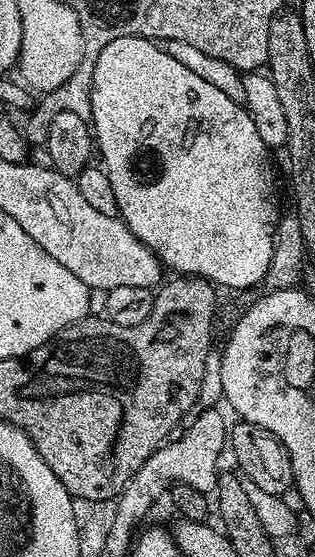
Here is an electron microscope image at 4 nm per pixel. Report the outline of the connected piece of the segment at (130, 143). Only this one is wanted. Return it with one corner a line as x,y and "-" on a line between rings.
124,36
115,38
103,46
99,58
95,62
93,89
91,90
91,110
93,118
91,127
95,137
95,148
99,153
107,178
111,178
111,190
115,190
117,216
139,238
139,242
147,245
161,259
166,269
174,268
174,273
183,276
201,276
210,280
214,286
225,288
253,288
264,281
267,270
271,266
273,253
273,233
277,230
279,211
277,212
277,176
273,173
273,164
269,161
271,150
259,138
259,130
255,130
255,122
251,122
251,114
244,103
227,98
223,90
211,86
203,78
198,78
187,66
175,62
171,54
161,49
160,43
142,36

